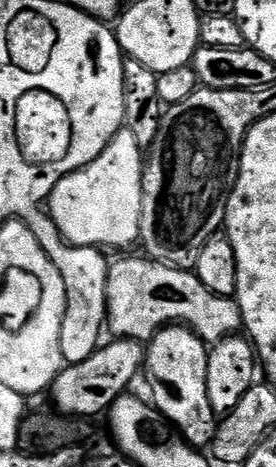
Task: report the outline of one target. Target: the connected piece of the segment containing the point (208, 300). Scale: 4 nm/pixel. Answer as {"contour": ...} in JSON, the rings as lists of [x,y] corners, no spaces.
{"contour":[[[142,254],[109,265],[107,314],[109,331],[111,328],[115,337],[139,342],[148,342],[161,328],[180,324],[213,346],[242,328],[237,299],[212,294],[193,271],[161,264]]]}

